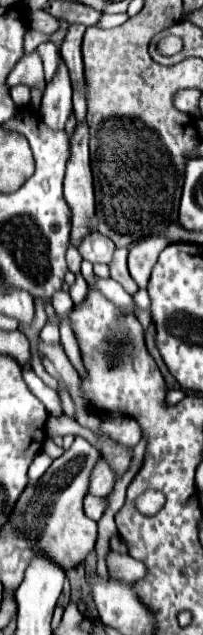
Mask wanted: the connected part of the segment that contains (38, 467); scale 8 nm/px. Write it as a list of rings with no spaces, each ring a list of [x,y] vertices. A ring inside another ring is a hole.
[[[40,452],[40,456],[36,460],[32,460],[30,464],[30,470],[28,470],[28,476],[30,476],[30,484],[34,484],[46,470],[48,466],[52,464],[52,458],[46,454],[46,452]]]

